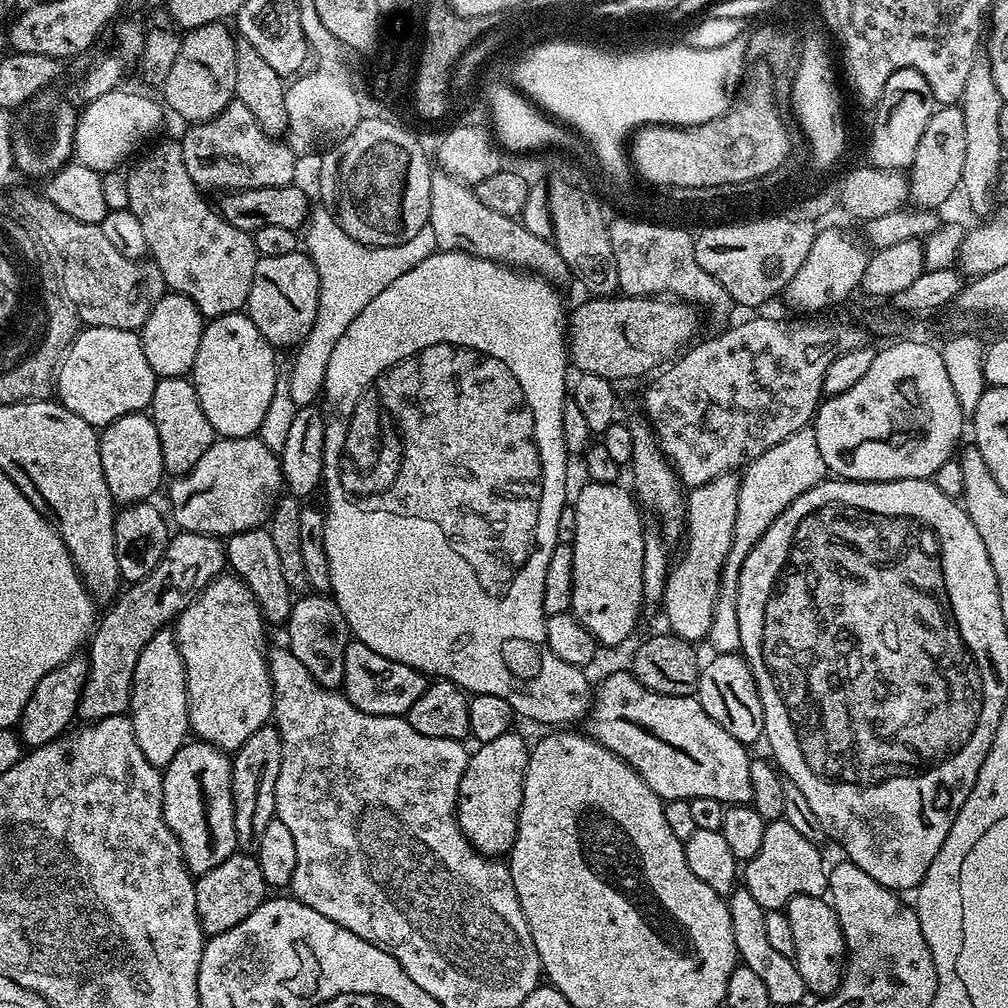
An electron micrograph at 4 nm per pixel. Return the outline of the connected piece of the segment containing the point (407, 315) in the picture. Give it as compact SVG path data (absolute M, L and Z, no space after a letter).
M438 250L438 251L437 251L437 252L435 252L435 254L433 254L433 256L431 256L431 257L430 257L430 258L426 258L426 259L425 259L425 260L423 260L423 261L422 261L422 262L418 262L418 266L414 266L414 270L406 270L406 274L402 274L402 278L397 278L397 280L395 280L395 281L394 281L394 282L390 282L390 286L386 286L386 290L382 290L382 294L378 294L378 298L374 298L374 302L370 302L370 306L366 306L366 310L362 310L362 314L358 314L358 318L354 318L354 322L350 322L350 326L349 326L349 328L347 328L347 329L346 329L346 334L342 334L342 338L338 338L338 346L334 346L334 351L332 351L332 353L330 353L330 362L329 362L329 364L327 364L327 365L326 365L326 378L325 378L325 379L324 379L324 391L323 391L323 393L322 393L322 411L323 411L323 414L324 414L324 425L325 425L325 426L326 426L326 442L325 442L325 443L324 443L324 479L323 479L323 481L322 481L322 488L323 488L323 491L325 491L325 490L326 490L326 491L328 491L328 513L326 513L326 514L325 514L325 516L324 516L324 552L325 552L325 554L326 554L326 555L328 555L328 584L329 584L329 586L330 586L330 587L332 587L332 589L330 589L330 595L331 595L331 597L332 597L332 599L333 599L333 600L335 600L335 601L336 601L336 605L337 605L337 606L339 606L339 608L340 608L340 609L341 609L341 610L342 610L342 614L343 614L343 615L344 615L344 617L345 617L345 618L346 618L346 622L347 622L347 623L348 623L348 630L349 630L349 633L351 633L351 635L352 635L352 636L353 636L353 637L355 637L355 639L358 639L358 640L361 640L361 641L362 641L362 643L364 643L364 644L365 644L365 645L366 645L366 646L370 646L370 650L374 650L374 654L382 654L382 658L390 658L390 659L391 659L391 660L393 660L393 661L394 661L394 662L402 662L402 663L403 663L403 664L405 664L405 665L406 665L406 666L410 666L410 667L411 667L411 668L413 668L413 669L414 669L414 670L418 670L418 671L419 671L419 672L422 672L422 673L424 673L424 675L425 675L425 676L427 676L427 677L429 677L429 678L439 678L439 679L441 679L441 680L449 680L449 681L450 681L450 682L454 682L454 683L455 683L455 684L456 684L456 685L457 685L457 686L458 686L458 687L459 687L459 688L463 688L463 689L464 689L464 691L465 691L465 692L467 692L467 693L469 693L469 694L475 694L475 695L477 695L477 696L481 696L481 695L482 695L482 694L494 694L494 695L495 695L495 696L497 696L497 697L498 697L498 698L502 698L502 699L503 699L503 700L504 700L504 701L506 701L506 702L507 702L507 703L508 703L508 705L509 705L509 706L511 706L511 708L512 708L512 710L513 710L513 713L515 713L515 715L516 715L516 716L517 716L517 717L520 717L520 716L525 716L525 718L526 718L526 719L528 719L528 720L533 720L533 722L534 722L534 723L536 723L536 724L552 724L552 725L548 725L548 726L568 726L568 725L571 725L571 724L568 724L568 723L570 723L570 722L571 722L571 720L580 720L580 721L583 721L583 720L584 720L584 719L585 719L585 717L587 717L587 715L588 715L588 713L589 713L589 711L590 711L590 709L591 709L591 707L592 707L592 701L593 701L593 699L594 699L594 688L593 688L593 685L592 685L592 684L591 684L591 683L590 683L590 684L589 684L589 685L588 685L588 676L587 676L587 674L586 674L586 673L584 673L584 672L587 672L587 671L585 671L585 669L584 669L584 668L583 668L583 667L580 667L580 666L577 666L577 665L575 665L575 664L567 664L567 663L566 663L566 662L562 662L562 658L558 658L558 654L554 654L554 650L550 650L550 646L549 646L549 645L548 645L548 639L547 639L547 638L546 638L546 626L547 626L547 625L548 625L548 621L547 621L547 619L546 619L546 617L545 617L545 614L544 614L544 611L543 611L543 610L542 610L542 589L543 589L543 588L544 588L544 587L545 587L545 586L546 586L546 566L550 566L550 554L554 554L554 550L555 550L555 549L556 549L556 548L530 548L530 544L550 544L550 546L557 546L557 542L556 542L556 539L557 539L557 538L558 538L558 518L562 518L562 510L563 510L563 509L564 509L564 508L565 508L565 506L566 506L566 505L567 505L567 504L568 504L568 503L569 503L569 500L570 500L570 492L569 492L569 496L568 496L568 463L570 463L570 457L569 457L569 454L568 454L568 451L567 451L567 450L566 450L566 442L565 442L565 441L564 441L564 435L563 435L563 434L562 434L562 410L563 410L563 409L564 409L564 401L565 401L565 399L566 399L566 397L567 397L567 396L568 396L568 395L569 395L569 392L570 392L570 376L569 376L569 380L568 380L568 372L569 372L569 373L570 373L570 361L569 361L569 358L568 358L568 337L567 337L567 335L566 335L566 308L565 308L565 312L564 312L564 300L563 300L563 298L562 298L562 297L560 297L560 296L559 296L559 294L558 294L558 293L556 293L556 288L557 288L557 285L556 285L556 284L555 284L555 283L553 283L553 281L550 281L550 280L546 280L546 279L544 279L544 277L543 277L543 276L541 276L541 275L539 275L539 274L533 274L533 273L531 273L531 272L529 272L529 271L527 271L527 270L517 270L517 269L515 269L515 268L510 268L510 267L508 267L508 265L507 265L507 264L495 264L495 262L494 262L494 261L493 261L493 260L483 260L483 259L482 259L482 258L478 258L478 257L477 257L477 256L471 256L471 255L470 255L470 254L466 254L466 253L465 253L465 252L441 252L441 251L439 251L439 250Z

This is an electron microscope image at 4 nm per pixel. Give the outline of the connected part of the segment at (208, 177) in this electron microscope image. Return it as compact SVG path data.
M233 98L213 120L203 120L201 124L193 124L189 132L182 136L182 158L186 162L186 174L195 182L197 188L209 190L213 188L216 194L227 194L242 188L265 188L266 186L286 186L293 183L296 176L296 156L280 138L270 138L258 126L254 114L242 106L242 102Z

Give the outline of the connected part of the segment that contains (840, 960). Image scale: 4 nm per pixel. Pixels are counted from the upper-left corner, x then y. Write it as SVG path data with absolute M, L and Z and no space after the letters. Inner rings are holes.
M798 894L790 898L786 909L790 918L790 930L794 933L794 959L798 974L802 974L802 982L809 993L817 992L817 997L831 996L840 980L844 977L844 966L846 963L846 949L844 946L844 935L840 929L840 923L831 903L824 896L811 896L810 894Z

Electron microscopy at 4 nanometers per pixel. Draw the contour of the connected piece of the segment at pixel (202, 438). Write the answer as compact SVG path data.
M165 376L157 379L150 415L158 430L165 473L172 478L185 476L196 465L198 458L206 454L214 439L212 427L198 402L196 387L192 385L191 379L183 376Z

